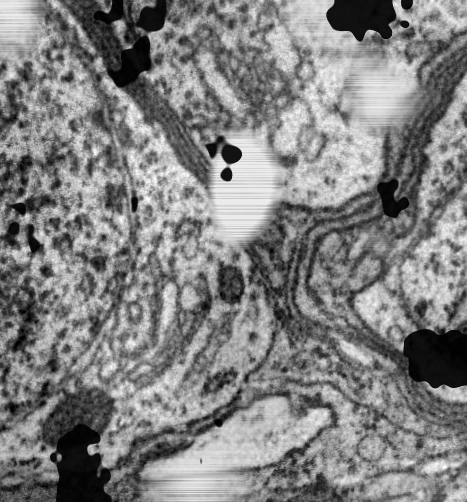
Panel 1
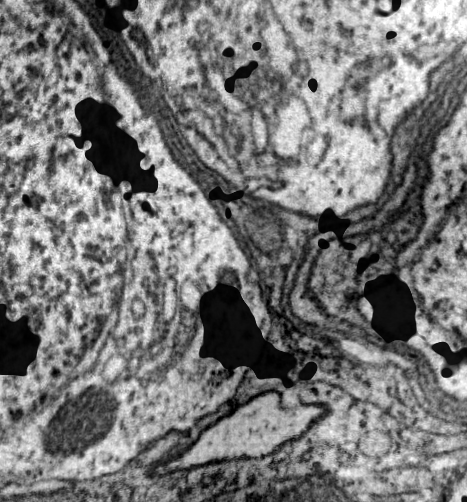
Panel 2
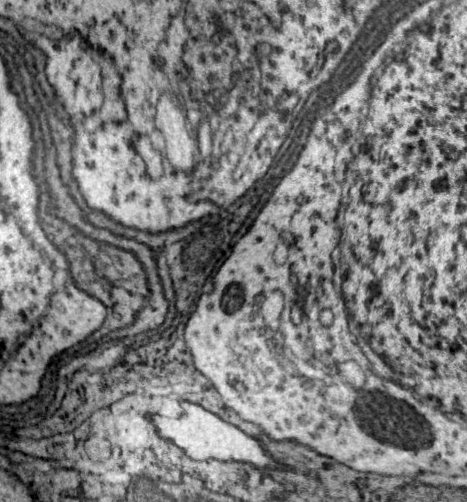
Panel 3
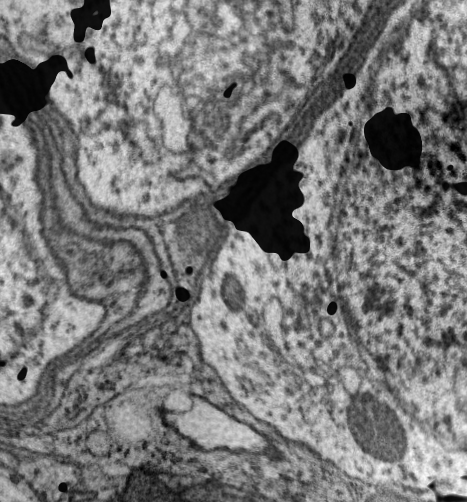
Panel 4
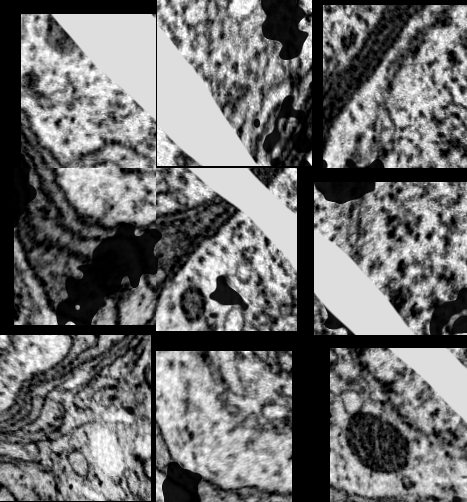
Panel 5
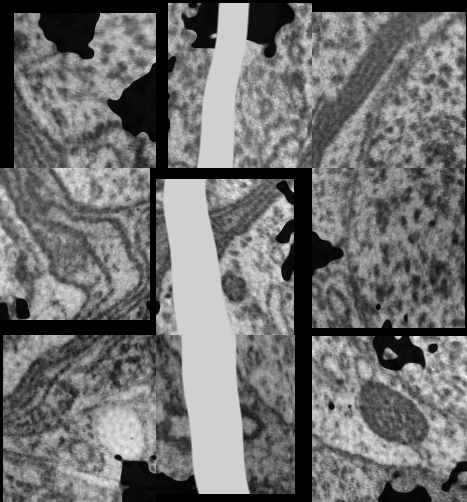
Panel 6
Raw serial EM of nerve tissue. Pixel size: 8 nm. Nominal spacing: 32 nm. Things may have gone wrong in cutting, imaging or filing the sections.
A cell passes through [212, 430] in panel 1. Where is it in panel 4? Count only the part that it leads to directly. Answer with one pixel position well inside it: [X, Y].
[207, 427]

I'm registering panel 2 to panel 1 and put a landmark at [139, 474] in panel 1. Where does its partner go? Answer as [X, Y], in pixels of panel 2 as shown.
[144, 473]

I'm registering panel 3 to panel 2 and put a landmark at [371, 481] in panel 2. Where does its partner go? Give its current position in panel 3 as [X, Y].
[101, 485]

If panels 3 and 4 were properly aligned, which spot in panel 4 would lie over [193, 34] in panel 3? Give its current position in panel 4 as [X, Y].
[199, 27]

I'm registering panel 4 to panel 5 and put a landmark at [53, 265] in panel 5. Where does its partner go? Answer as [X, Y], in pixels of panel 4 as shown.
[72, 255]

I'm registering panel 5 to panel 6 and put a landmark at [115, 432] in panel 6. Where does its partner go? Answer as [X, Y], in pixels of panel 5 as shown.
[102, 449]

